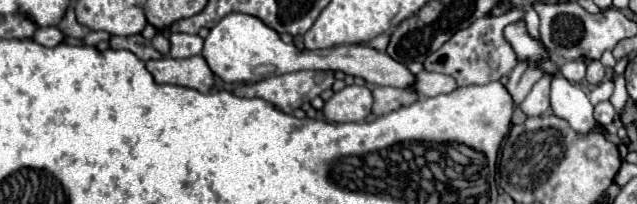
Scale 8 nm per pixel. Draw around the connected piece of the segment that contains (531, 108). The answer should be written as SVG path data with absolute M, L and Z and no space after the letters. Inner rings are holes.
M543 76L533 86L533 90L525 98L525 102L521 102L519 108L527 116L541 116L541 114L545 114L549 110L549 82L551 82L551 76Z

